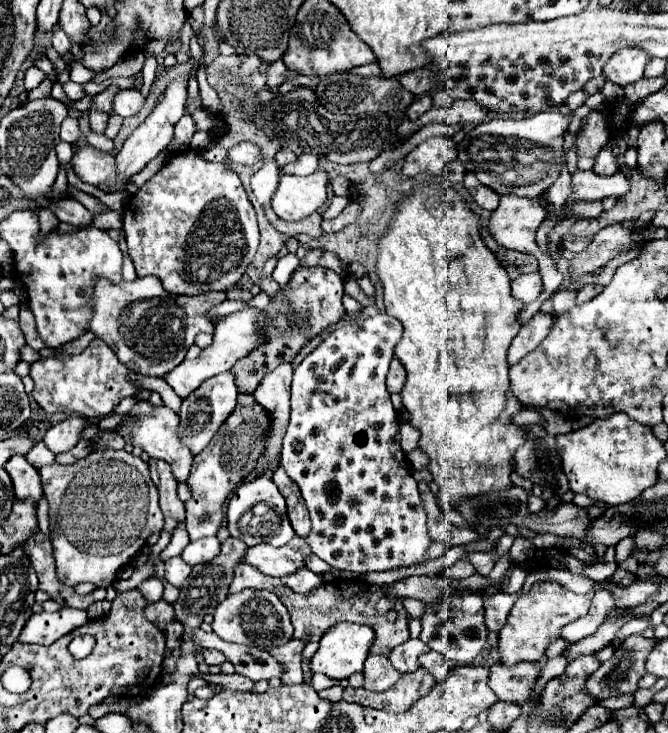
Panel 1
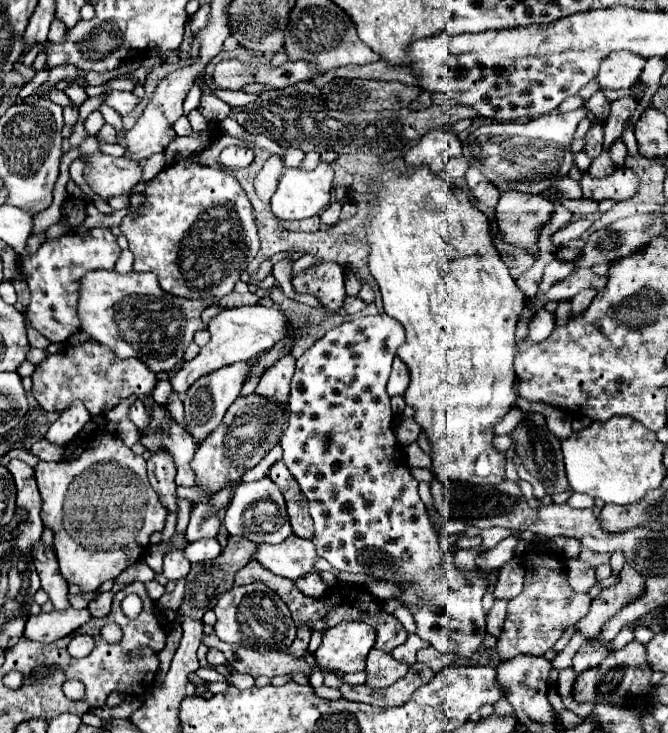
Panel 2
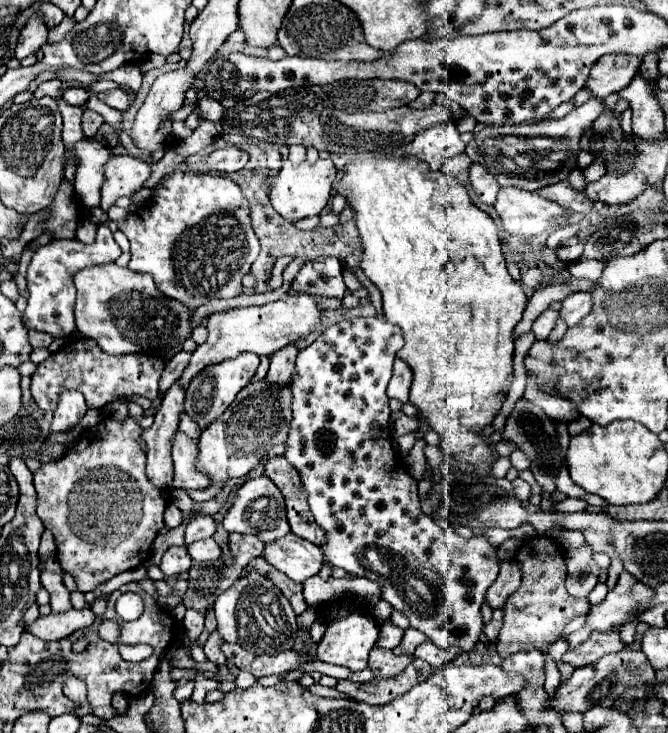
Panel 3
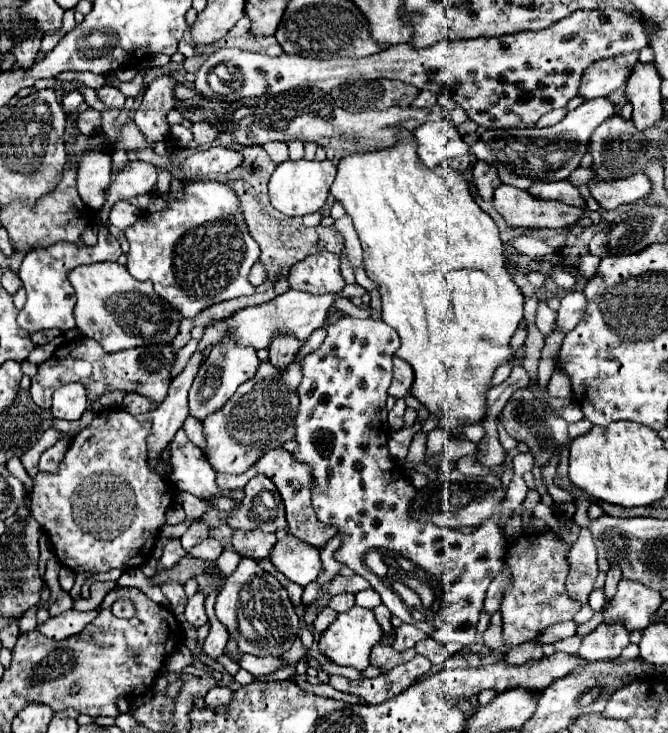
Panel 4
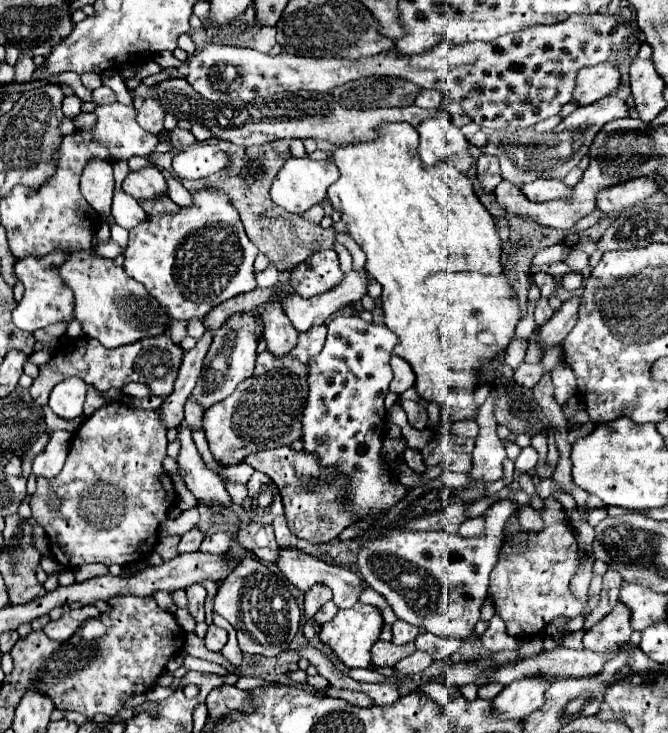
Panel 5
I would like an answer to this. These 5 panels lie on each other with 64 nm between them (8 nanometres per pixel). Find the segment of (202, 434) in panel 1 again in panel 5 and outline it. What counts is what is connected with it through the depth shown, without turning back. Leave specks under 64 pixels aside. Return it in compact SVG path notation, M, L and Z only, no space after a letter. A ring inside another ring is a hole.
M234 314L230 316L214 334L212 346L204 358L204 366L200 372L200 380L196 382L196 388L192 390L190 398L200 404L202 410L208 410L212 404L218 404L218 400L224 400L230 396L236 386L252 376L254 364L256 364L256 338L254 338L254 320L250 314Z

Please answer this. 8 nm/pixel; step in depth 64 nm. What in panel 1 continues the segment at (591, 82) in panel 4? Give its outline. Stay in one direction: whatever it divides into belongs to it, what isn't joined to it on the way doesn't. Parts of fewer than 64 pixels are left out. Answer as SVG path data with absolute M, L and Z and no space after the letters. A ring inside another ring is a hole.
M624 48L608 60L604 68L604 76L618 86L626 86L644 76L644 68L648 62L650 62L650 56L644 50Z

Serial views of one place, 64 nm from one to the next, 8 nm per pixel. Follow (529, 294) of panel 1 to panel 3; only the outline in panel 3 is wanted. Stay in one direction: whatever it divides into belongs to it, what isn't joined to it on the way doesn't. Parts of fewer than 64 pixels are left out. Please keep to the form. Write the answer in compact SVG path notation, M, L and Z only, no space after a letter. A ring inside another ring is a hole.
M530 268L528 272L524 272L522 274L522 278L520 278L520 282L524 284L524 286L528 286L528 288L538 288L540 284L542 284L542 272L540 272L540 268Z

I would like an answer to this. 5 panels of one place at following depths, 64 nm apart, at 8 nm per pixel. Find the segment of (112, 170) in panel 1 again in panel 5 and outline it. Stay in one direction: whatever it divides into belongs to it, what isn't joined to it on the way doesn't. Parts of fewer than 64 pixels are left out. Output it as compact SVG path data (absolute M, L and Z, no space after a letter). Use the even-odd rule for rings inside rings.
M148 164L146 168L140 168L136 172L128 172L128 176L122 182L122 190L136 200L160 198L160 196L168 194L166 178L152 164Z

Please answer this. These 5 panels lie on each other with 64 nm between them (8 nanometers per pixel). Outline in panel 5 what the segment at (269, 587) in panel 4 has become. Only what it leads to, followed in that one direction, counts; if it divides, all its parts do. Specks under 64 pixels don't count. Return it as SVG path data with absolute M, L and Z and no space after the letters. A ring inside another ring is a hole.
M252 556L242 558L222 582L214 598L214 612L236 628L240 650L246 654L278 656L280 652L288 650L300 626L300 610L280 568L276 564L258 562Z

